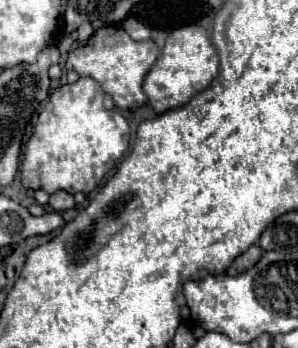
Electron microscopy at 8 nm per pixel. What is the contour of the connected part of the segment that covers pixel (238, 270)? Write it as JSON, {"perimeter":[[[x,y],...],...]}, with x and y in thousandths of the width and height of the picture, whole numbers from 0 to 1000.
{"perimeter":[[[852,701],[852,707],[839,707],[826,724],[812,724],[812,730],[779,753],[779,764],[758,776],[758,787],[765,787],[765,793],[812,787],[812,782],[839,776],[872,741],[879,741],[879,713]]]}

